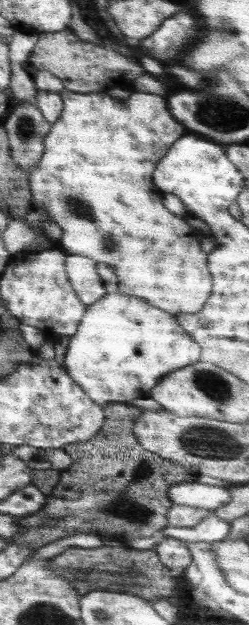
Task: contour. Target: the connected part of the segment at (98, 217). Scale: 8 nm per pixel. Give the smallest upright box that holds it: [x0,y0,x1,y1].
[29,88,212,316]

